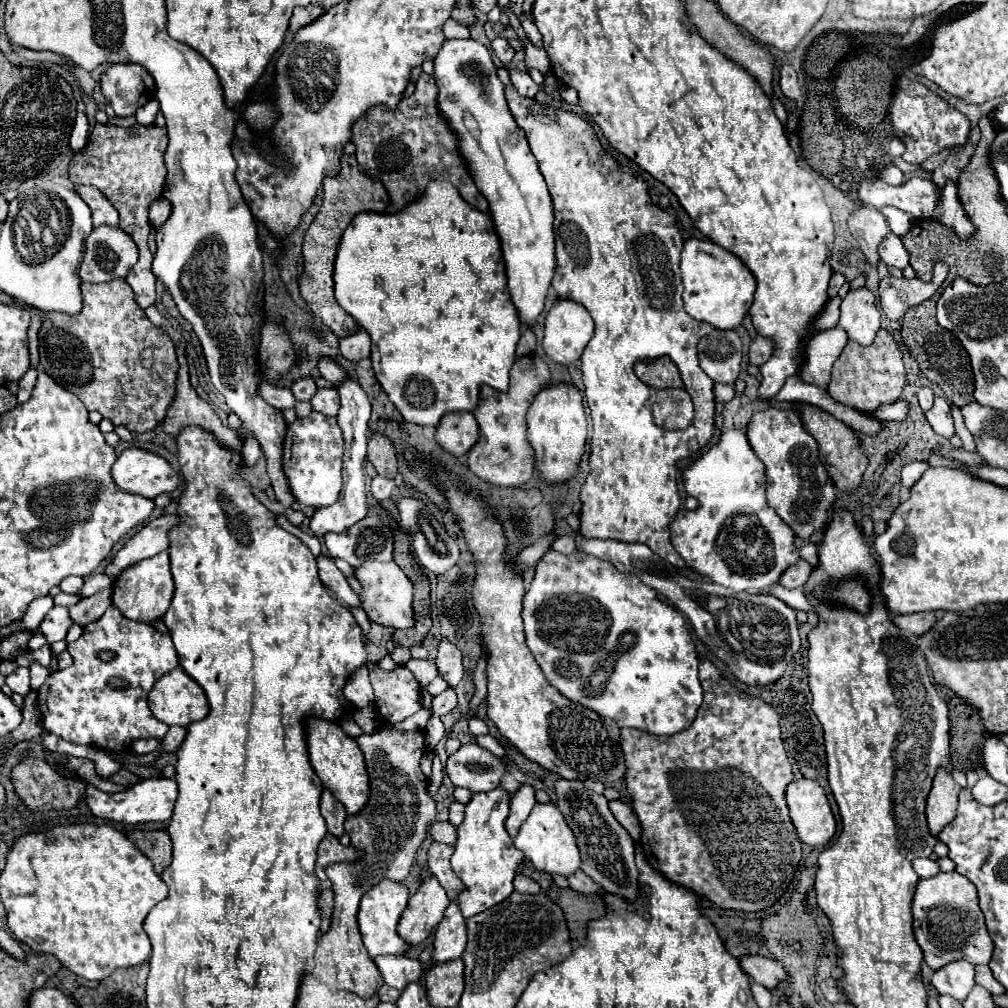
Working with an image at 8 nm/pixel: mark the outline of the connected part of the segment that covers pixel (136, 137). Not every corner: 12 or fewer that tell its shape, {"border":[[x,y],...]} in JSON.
{"border":[[97,124],[69,164],[139,248],[127,282],[155,304],[149,206],[163,194],[167,130]]}

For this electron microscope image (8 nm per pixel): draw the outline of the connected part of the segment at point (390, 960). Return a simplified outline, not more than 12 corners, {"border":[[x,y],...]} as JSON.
{"border":[[377,956],[385,984],[399,992],[423,984],[419,960]]}

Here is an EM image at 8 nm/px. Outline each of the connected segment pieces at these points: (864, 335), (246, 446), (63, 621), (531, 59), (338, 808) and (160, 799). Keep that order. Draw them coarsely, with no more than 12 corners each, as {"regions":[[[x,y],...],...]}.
{"regions":[[[867,288],[841,302],[839,324],[849,340],[873,344],[879,330],[875,296]],[[253,438],[243,442],[245,466],[253,468],[263,456]],[[53,606],[39,630],[49,644],[65,640],[71,620],[67,608]],[[525,42],[527,68],[549,72],[547,52]],[[327,788],[321,814],[333,836],[341,836],[347,812]],[[147,778],[115,794],[87,784],[95,816],[123,824],[165,822],[177,782]]]}

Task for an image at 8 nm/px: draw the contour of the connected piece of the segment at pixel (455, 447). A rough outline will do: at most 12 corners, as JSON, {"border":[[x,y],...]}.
{"border":[[471,412],[445,414],[435,440],[453,456],[477,442]]}

